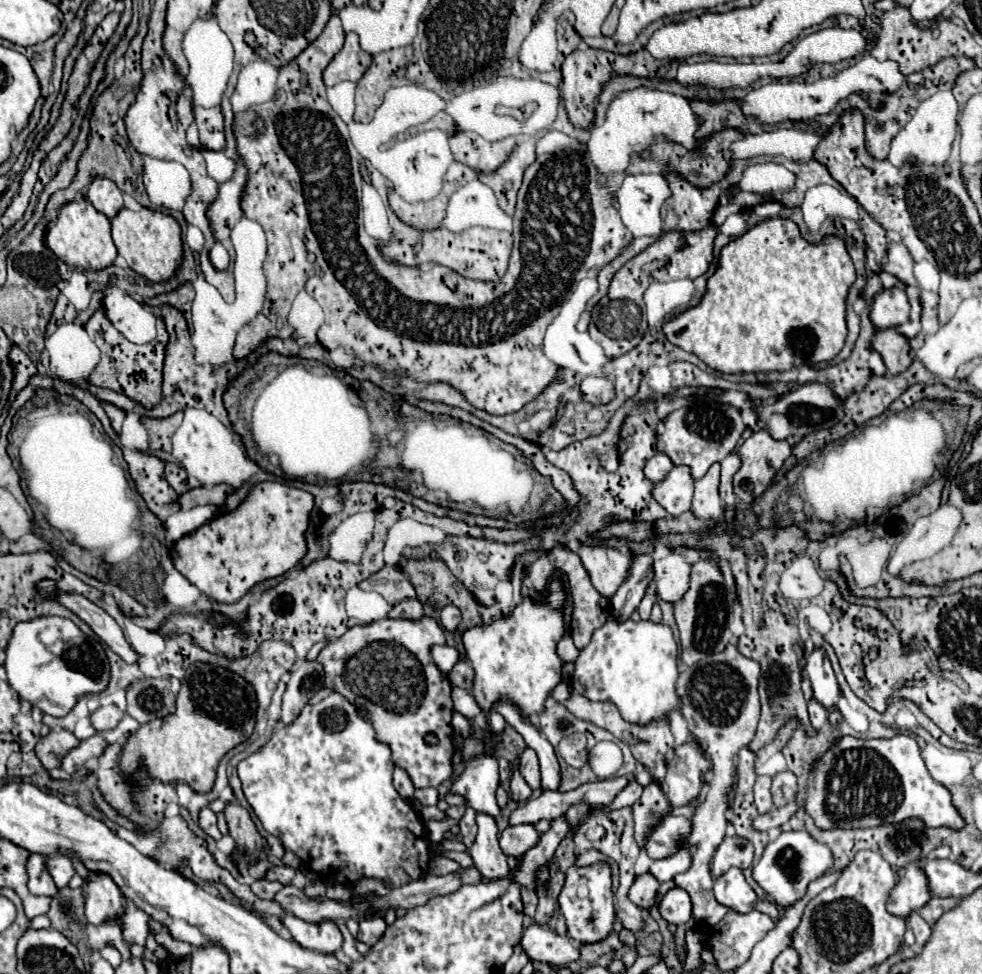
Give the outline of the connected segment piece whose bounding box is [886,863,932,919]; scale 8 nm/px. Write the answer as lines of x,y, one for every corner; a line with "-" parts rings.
912,863
904,867
904,875
892,889
886,909
896,917
906,919
912,911
918,911
930,899
932,897
928,893
928,883
924,881
924,871
918,863

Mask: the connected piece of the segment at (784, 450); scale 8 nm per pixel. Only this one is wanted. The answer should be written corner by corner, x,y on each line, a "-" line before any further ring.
758,431
738,449
742,467
734,475
734,493
742,503
752,503
764,493
792,453
788,441
774,441
768,431

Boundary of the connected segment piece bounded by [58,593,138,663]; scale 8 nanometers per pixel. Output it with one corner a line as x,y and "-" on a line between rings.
58,593
58,601
70,611
74,611
82,621
86,621
92,627
92,631
126,663
138,663
136,651
128,645
122,629
108,613
104,613
104,609
100,609
98,605
92,605
92,601
74,593

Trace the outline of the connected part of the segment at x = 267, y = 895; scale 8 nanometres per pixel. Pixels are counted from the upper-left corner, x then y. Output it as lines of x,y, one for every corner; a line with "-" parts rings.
268,879
254,881
254,885
252,885
254,895
258,895
260,899
274,899
274,895
276,895
280,889
282,889
280,883
276,883
276,881
268,881

